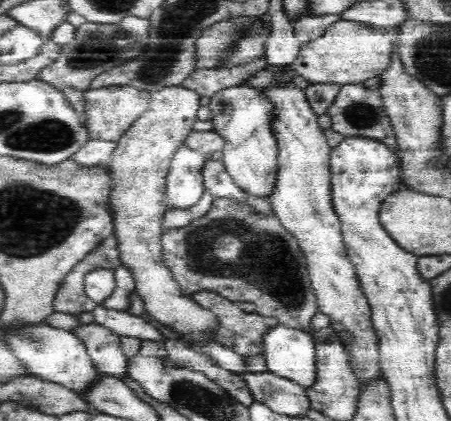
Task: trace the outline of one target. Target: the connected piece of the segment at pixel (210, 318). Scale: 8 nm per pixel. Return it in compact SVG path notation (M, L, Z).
M181 85L161 88L150 93L149 108L116 142L116 148L105 164L110 191L106 210L112 222L112 238L117 243L122 266L134 280L134 295L142 304L142 312L158 326L174 332L175 340L185 347L208 357L208 351L217 347L221 317L213 309L185 293L169 265L165 263L163 243L167 197L167 176L170 160L181 142L193 130L198 118L199 94Z

